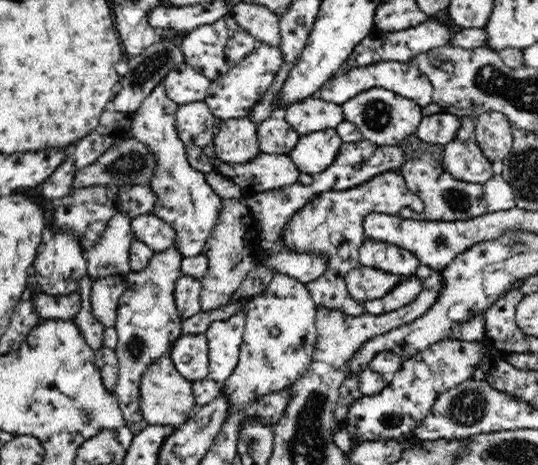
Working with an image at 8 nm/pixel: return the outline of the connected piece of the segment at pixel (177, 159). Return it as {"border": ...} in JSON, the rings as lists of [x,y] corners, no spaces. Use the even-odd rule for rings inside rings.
{"border":[[[159,82],[140,108],[131,114],[131,136],[145,144],[157,160],[153,176],[147,184],[157,195],[152,214],[171,225],[176,232],[174,246],[185,257],[197,256],[205,250],[205,244],[218,224],[222,201],[205,181],[203,172],[195,170],[187,161],[185,145],[179,139],[175,127],[178,105],[167,97],[165,86]]]}

